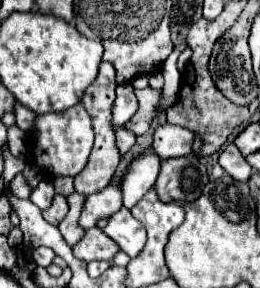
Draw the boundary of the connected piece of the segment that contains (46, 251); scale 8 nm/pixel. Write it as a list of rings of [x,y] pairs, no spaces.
[[[37,247],[33,251],[33,259],[39,267],[49,267],[53,263],[53,257],[55,257],[55,253],[49,247]]]

